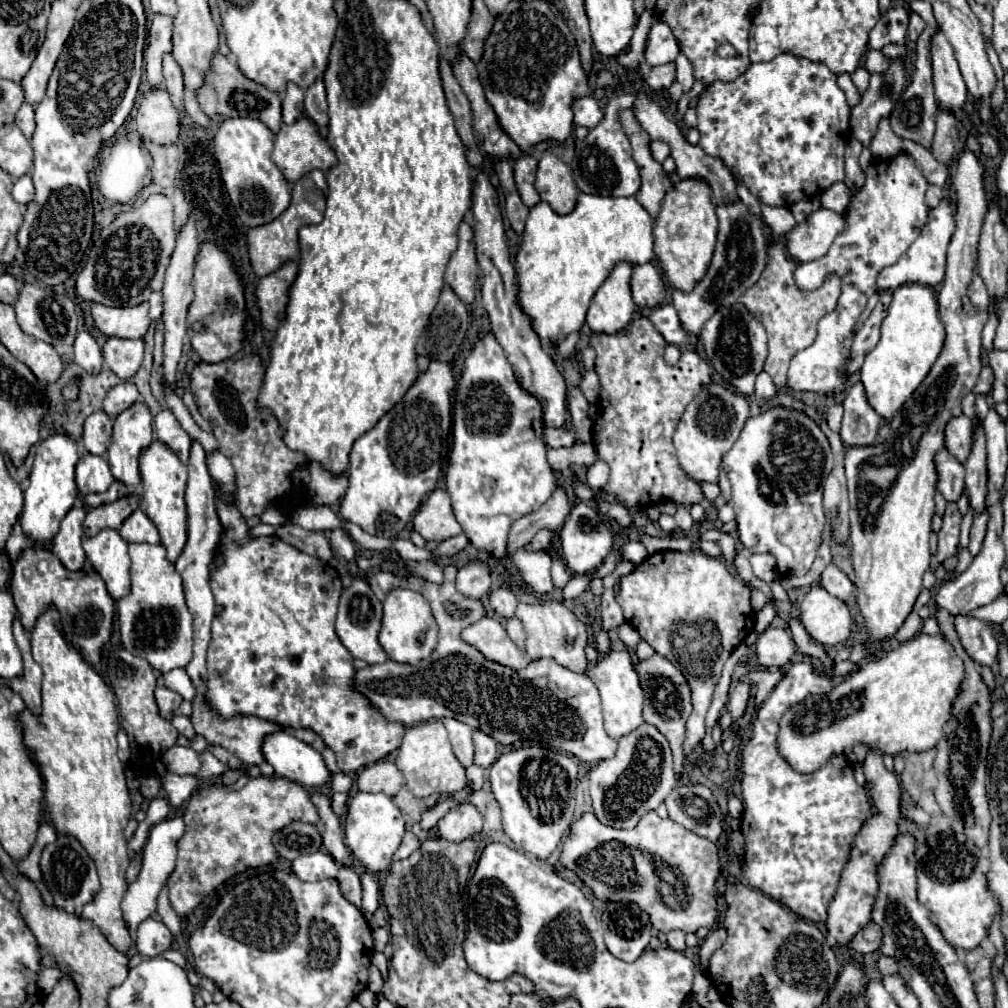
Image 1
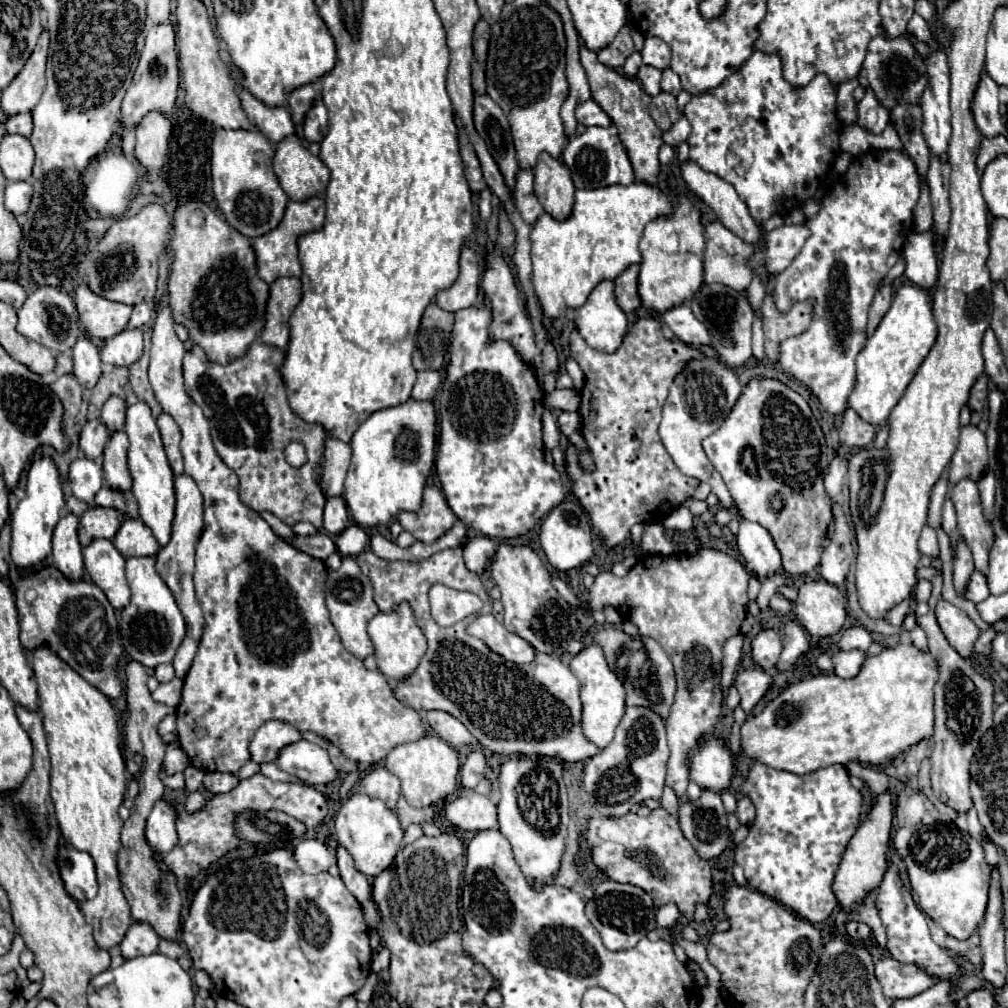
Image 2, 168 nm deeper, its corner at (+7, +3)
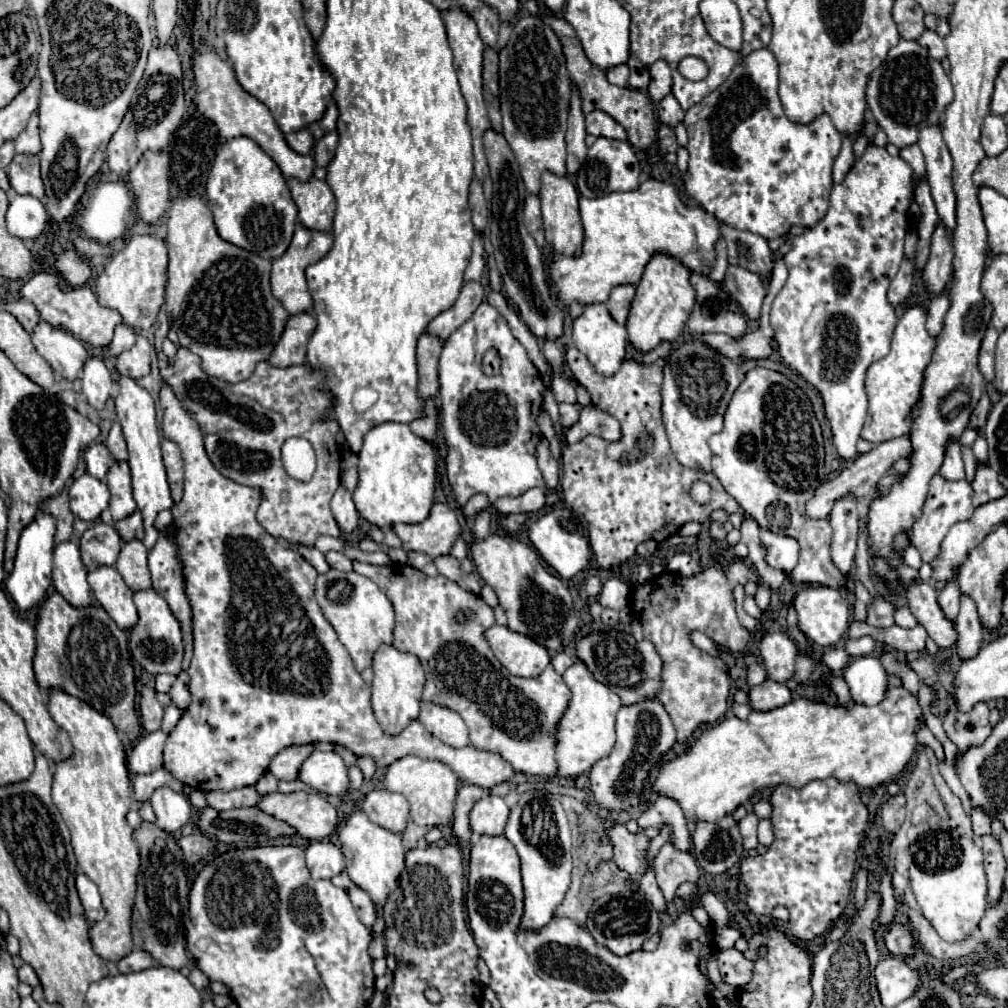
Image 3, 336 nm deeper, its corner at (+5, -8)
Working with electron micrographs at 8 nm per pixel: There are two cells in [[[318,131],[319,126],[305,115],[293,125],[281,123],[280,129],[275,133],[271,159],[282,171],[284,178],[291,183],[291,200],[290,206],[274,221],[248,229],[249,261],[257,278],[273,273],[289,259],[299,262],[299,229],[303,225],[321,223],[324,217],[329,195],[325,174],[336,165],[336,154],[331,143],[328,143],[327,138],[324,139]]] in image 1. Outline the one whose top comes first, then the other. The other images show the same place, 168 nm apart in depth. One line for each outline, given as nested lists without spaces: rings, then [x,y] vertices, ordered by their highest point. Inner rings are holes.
[[[305,115],[293,125],[281,123],[280,129],[275,133],[271,159],[289,183],[296,182],[300,176],[314,169],[320,169],[326,174],[333,165],[336,165],[336,154],[331,143],[328,143],[327,138],[324,139],[318,131],[319,126]]]
[[[314,169],[291,183],[290,206],[279,217],[276,217],[271,223],[248,229],[249,261],[257,278],[273,273],[289,259],[299,262],[299,229],[303,225],[321,223],[326,209],[327,195],[329,195],[329,189],[326,176],[322,170]]]

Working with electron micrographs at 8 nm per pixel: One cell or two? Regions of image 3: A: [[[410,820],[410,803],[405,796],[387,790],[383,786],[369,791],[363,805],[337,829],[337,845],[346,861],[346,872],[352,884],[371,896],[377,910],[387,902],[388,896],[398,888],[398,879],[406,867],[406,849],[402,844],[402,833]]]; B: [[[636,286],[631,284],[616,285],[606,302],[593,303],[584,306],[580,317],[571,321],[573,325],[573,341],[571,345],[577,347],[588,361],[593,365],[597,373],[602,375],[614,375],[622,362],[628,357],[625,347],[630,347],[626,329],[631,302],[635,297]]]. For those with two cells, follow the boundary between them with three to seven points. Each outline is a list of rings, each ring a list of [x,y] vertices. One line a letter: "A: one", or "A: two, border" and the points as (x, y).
A: two, border (360, 808), (376, 824), (401, 834)
B: two, border (606, 302), (608, 313), (619, 324), (625, 326)

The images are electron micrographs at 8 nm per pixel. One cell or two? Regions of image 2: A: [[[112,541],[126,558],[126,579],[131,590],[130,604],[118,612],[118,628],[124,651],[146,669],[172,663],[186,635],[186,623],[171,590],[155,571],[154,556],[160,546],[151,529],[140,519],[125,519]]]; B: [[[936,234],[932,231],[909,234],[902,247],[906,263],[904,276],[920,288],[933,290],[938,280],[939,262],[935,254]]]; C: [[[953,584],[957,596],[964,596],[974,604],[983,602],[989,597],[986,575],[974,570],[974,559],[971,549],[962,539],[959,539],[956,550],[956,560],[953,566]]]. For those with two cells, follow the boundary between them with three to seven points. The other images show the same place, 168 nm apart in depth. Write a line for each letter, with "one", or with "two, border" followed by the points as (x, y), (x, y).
A: two, border (153, 557), (151, 555), (142, 555), (126, 559)
B: one
C: two, border (974, 570), (965, 585), (965, 589), (962, 592), (963, 595)

